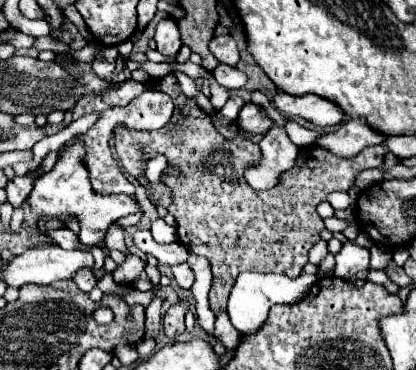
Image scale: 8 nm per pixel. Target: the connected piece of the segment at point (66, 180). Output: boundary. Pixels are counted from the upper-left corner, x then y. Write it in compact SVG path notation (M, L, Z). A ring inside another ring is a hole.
M74 141L74 145L66 147L66 151L60 153L54 169L36 181L32 193L28 195L26 201L32 209L32 213L36 215L36 221L40 221L40 217L46 217L46 219L60 219L66 225L68 219L72 219L72 217L78 219L82 243L96 247L104 239L110 223L114 223L116 219L120 219L124 215L138 213L138 203L126 195L94 193L90 179L88 179L88 170L82 163L82 157L84 157L82 141Z

